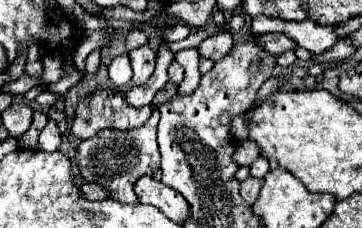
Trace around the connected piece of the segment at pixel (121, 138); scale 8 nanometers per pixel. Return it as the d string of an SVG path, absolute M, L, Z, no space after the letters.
M157 112L151 114L149 122L145 122L141 128L131 132L117 132L117 130L101 130L93 138L87 138L77 148L77 164L81 168L81 174L85 182L97 182L103 188L109 190L113 200L139 204L133 184L143 174L153 174L159 168L159 146L157 146Z

